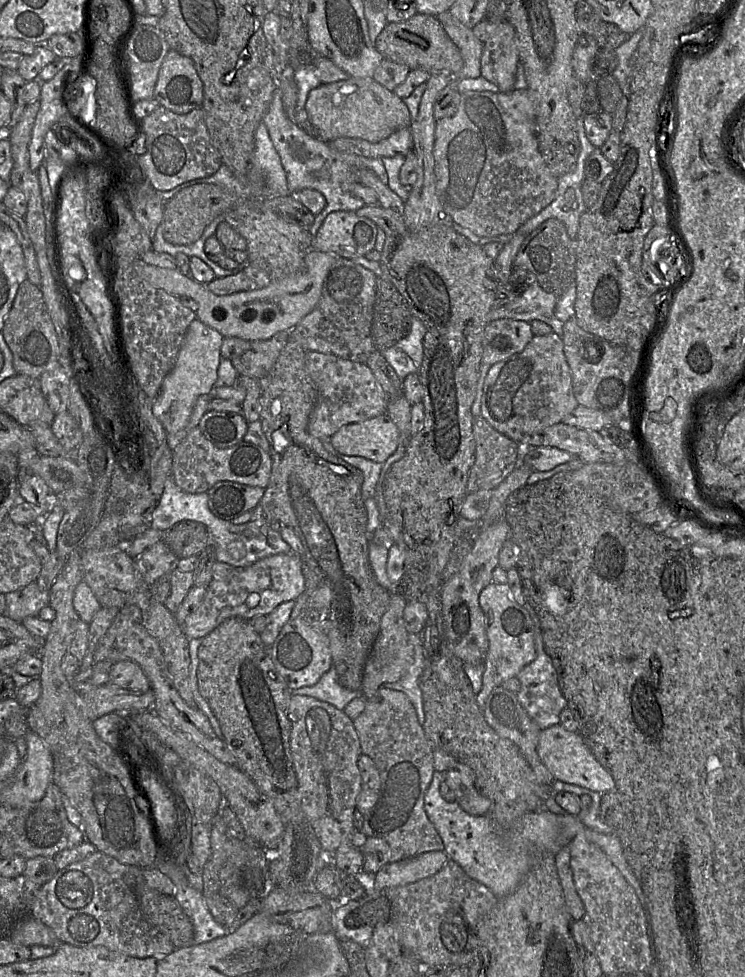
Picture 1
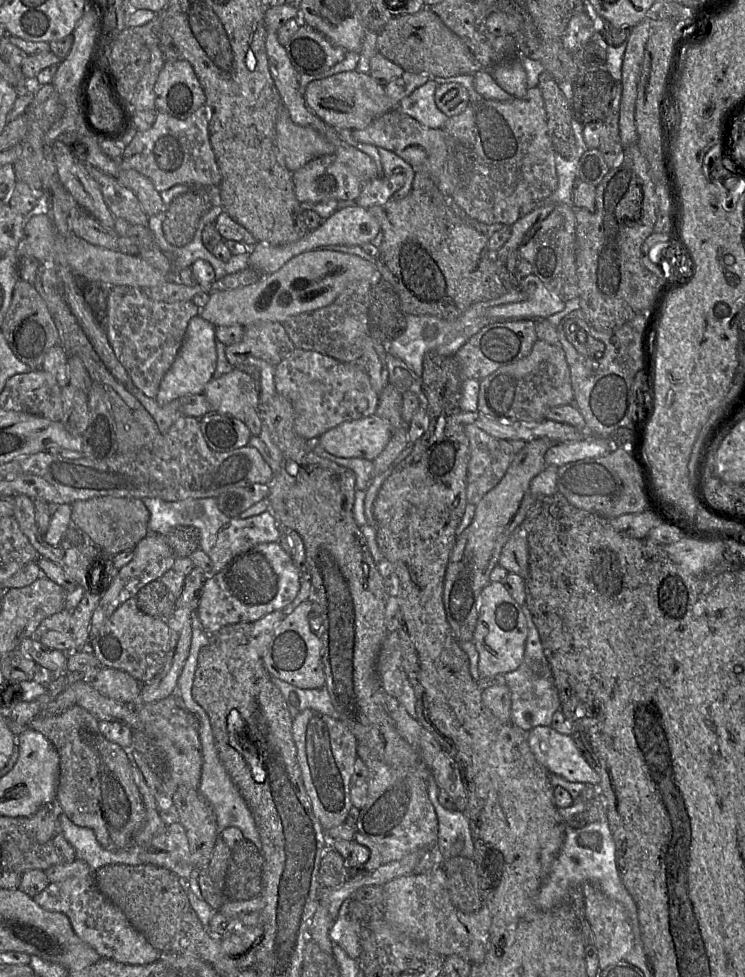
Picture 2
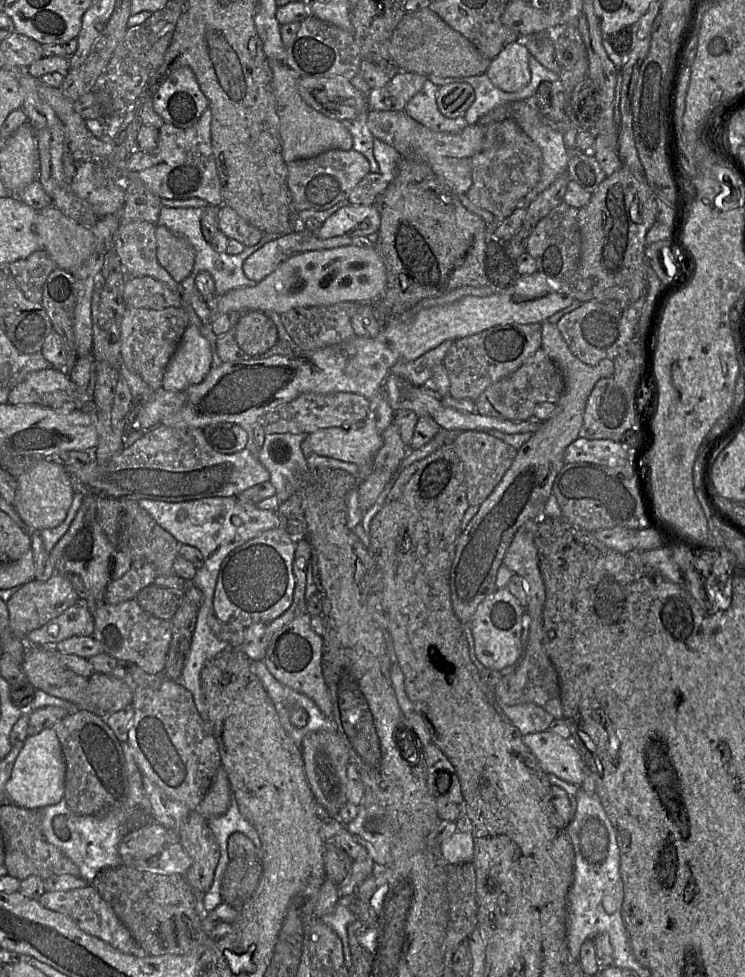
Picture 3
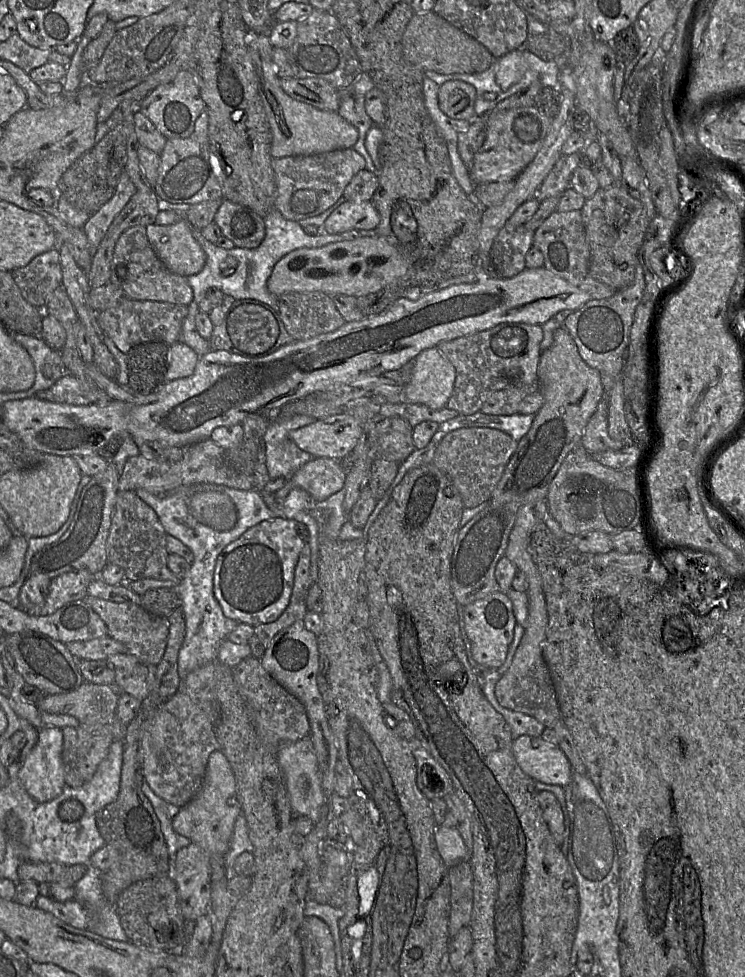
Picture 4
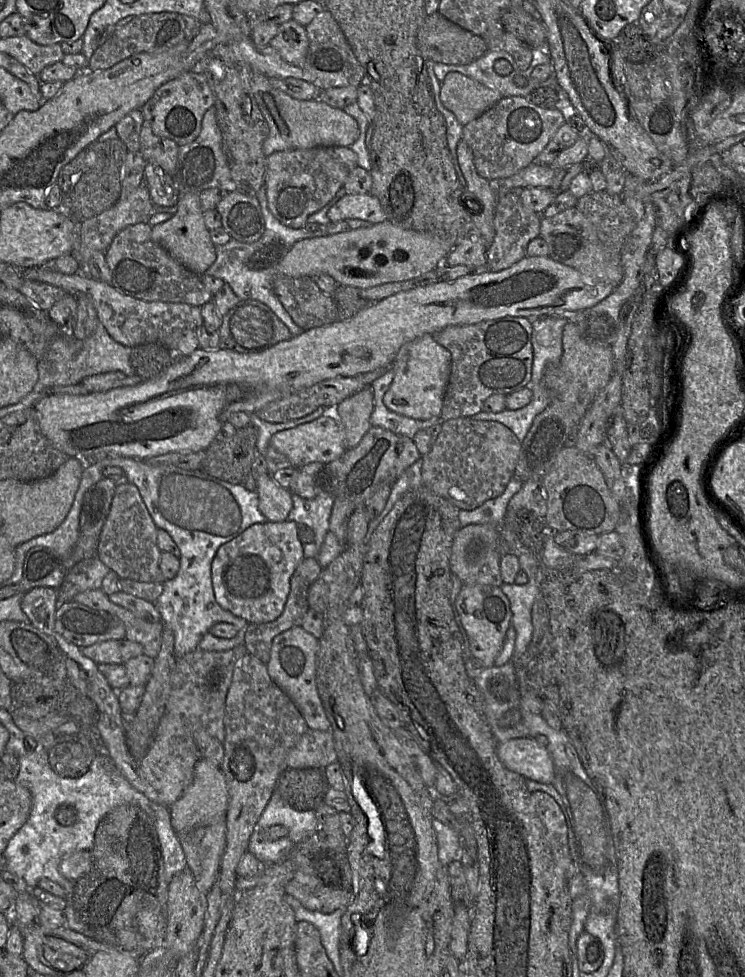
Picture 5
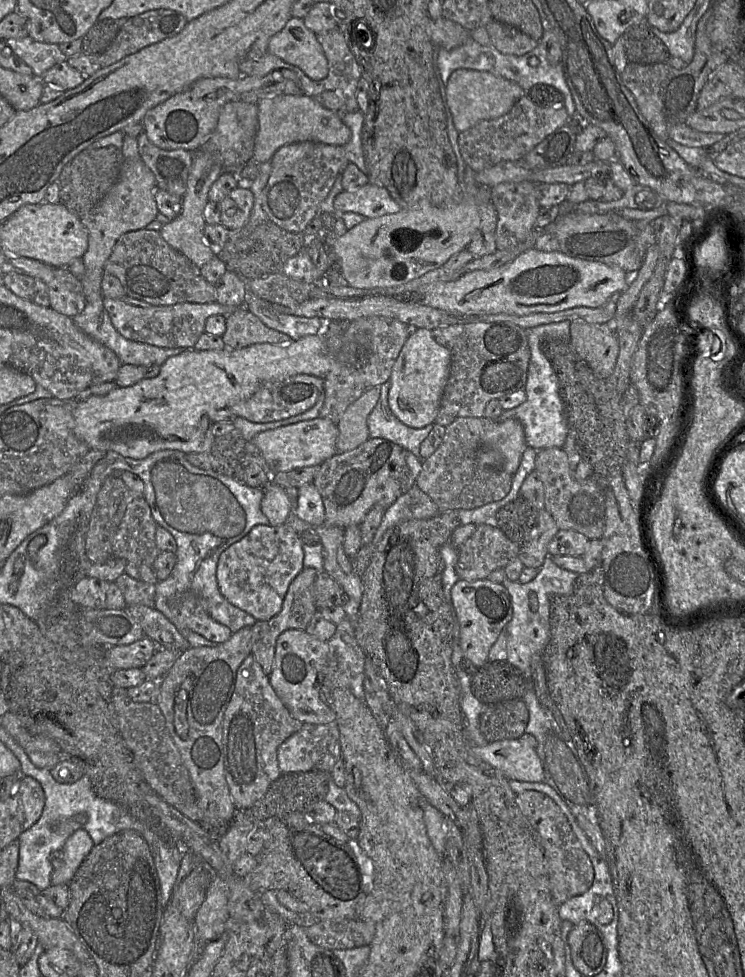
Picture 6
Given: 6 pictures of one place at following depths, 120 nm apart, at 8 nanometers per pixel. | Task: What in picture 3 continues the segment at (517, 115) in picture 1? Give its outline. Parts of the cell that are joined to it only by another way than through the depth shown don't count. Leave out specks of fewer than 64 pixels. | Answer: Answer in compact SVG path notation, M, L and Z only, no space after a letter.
M513 118L485 126L483 148L472 157L472 184L466 195L474 205L503 220L539 181L542 152Z

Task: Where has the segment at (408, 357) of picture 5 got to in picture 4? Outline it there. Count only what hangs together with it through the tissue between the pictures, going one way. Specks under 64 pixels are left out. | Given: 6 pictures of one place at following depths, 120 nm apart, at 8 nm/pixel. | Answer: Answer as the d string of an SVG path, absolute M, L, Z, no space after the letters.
M437 347L425 349L415 357L411 379L404 385L400 395L386 397L386 401L441 409L447 405L452 394L455 376L454 366Z

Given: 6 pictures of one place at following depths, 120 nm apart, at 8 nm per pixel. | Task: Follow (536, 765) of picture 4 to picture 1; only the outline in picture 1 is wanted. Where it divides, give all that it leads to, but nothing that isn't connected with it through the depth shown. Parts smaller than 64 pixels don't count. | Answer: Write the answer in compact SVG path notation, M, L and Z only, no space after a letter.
M560 724L542 729L537 752L541 762L555 780L577 785L600 795L615 791L612 775L595 759L578 732L567 731Z

